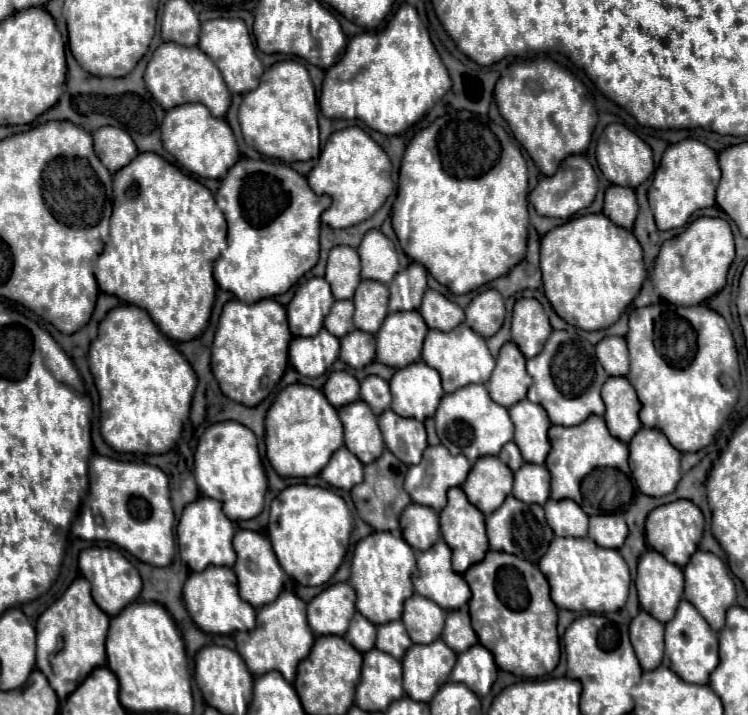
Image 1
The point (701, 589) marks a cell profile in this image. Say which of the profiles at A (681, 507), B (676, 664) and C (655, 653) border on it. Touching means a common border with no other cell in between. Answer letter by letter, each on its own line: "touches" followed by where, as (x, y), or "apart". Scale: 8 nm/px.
A: touches (689, 558)
B: touches (700, 614)
C: apart

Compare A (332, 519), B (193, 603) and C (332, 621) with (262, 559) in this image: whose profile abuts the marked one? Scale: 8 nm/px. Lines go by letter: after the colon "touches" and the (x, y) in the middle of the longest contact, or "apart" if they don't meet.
A: touches (276, 555)
B: touches (239, 592)
C: apart

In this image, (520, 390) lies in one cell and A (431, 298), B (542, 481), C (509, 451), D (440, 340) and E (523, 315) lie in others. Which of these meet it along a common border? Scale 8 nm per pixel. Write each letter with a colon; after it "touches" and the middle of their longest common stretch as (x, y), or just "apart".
A: apart
B: apart
C: apart
D: touches (492, 369)
E: touches (519, 349)

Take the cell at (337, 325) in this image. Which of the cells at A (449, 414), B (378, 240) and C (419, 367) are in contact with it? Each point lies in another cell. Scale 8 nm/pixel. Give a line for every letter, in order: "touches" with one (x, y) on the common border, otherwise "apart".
A: apart
B: apart
C: apart

